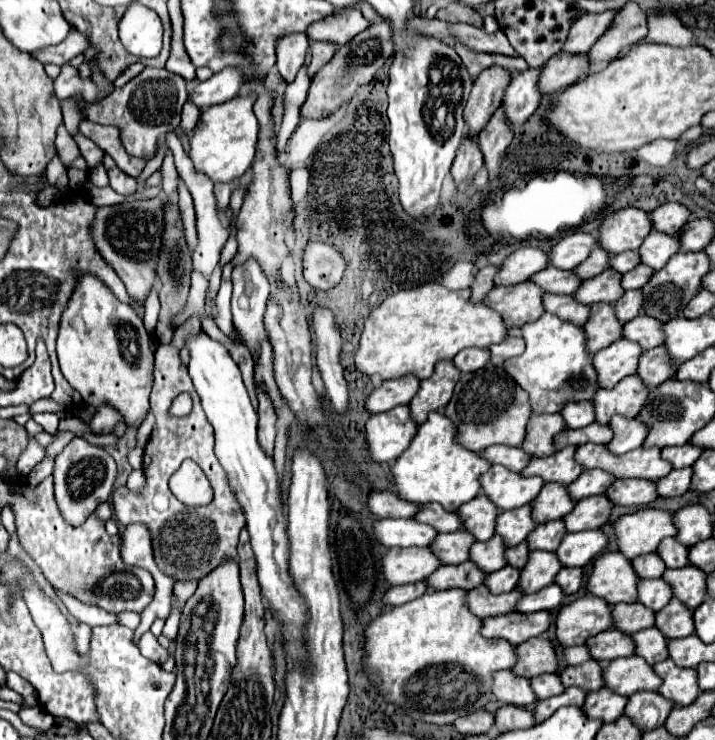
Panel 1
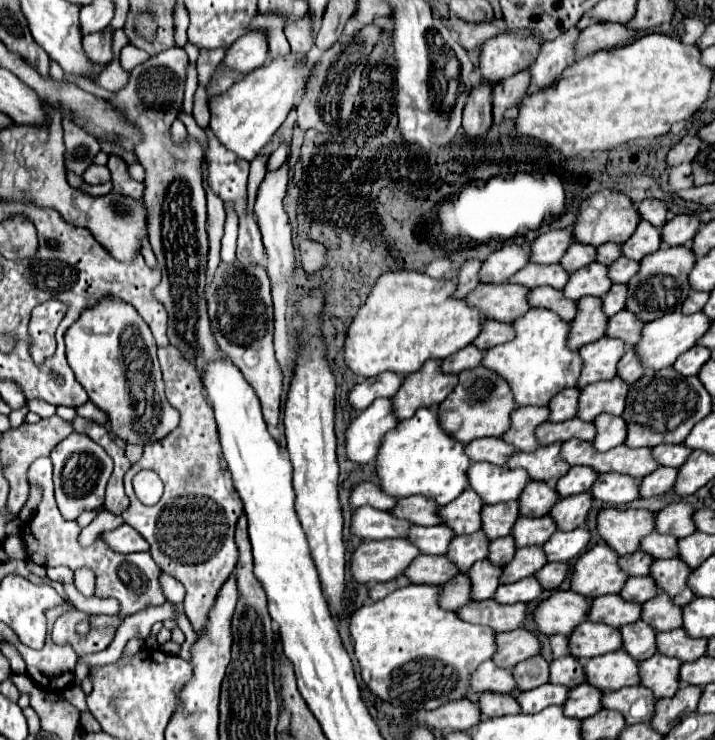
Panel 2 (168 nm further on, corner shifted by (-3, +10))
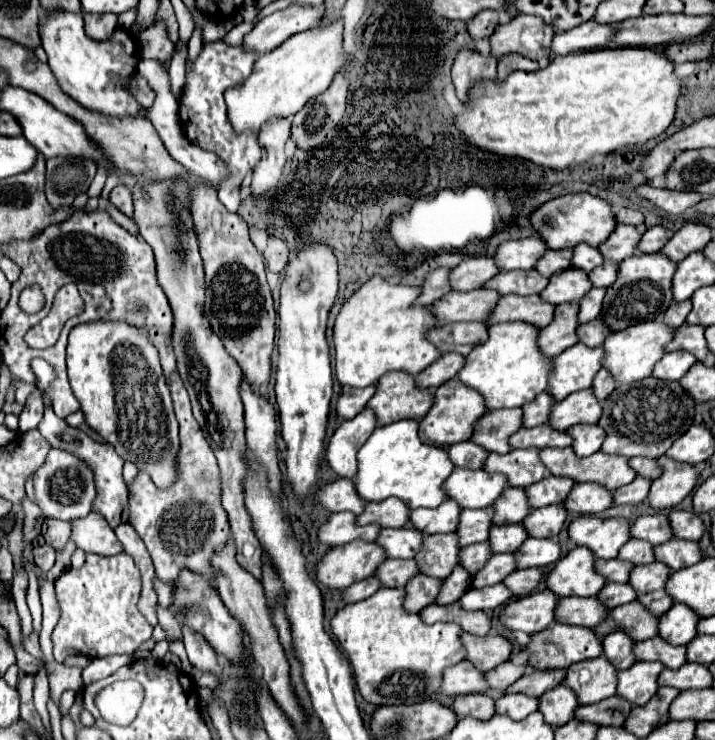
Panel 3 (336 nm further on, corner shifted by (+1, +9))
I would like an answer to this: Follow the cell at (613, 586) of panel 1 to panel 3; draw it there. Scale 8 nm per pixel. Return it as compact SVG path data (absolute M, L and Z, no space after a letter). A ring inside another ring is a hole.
M576 546L564 558L560 558L554 570L548 574L548 590L552 590L560 598L596 596L608 580L596 574L594 562L596 558L588 548Z

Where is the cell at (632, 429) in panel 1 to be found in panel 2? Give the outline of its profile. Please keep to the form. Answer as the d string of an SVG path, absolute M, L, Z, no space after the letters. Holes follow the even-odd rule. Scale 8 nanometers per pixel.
M598 415L594 421L596 425L596 437L592 441L596 451L608 451L620 443L624 443L626 437L626 425L622 417L614 417L614 415Z

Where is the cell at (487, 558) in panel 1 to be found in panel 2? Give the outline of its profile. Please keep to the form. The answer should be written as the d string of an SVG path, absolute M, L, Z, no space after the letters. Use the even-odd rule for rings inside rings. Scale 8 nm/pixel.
M476 531L472 535L452 537L446 557L460 569L460 573L468 573L476 561L484 559L484 553L488 553L488 541L484 541L484 533Z

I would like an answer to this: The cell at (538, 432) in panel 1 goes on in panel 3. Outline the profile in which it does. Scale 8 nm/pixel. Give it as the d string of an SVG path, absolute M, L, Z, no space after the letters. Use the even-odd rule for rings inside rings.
M488 410L476 426L476 434L472 436L474 442L484 446L490 452L508 454L514 448L510 446L508 438L522 428L522 410Z

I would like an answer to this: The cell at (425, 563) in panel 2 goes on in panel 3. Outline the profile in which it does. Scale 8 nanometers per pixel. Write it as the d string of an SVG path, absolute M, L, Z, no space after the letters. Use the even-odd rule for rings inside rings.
M388 558L376 570L376 576L388 588L404 588L410 582L410 578L418 574L420 570L416 566L416 560L402 560L402 558Z

